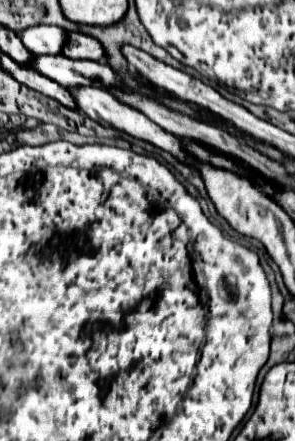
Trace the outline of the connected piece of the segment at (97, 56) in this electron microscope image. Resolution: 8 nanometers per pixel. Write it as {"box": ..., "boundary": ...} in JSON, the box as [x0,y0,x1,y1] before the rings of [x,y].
{"box":[63,32,105,60],"boundary":[[[67,32],[63,54],[67,58],[79,58],[79,60],[105,60],[103,46],[95,38],[81,32]]]}

